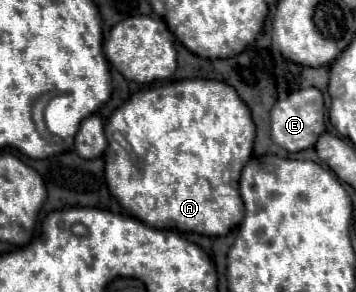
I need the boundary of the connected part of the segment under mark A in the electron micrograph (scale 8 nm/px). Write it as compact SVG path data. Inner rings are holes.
M192 78L140 90L132 94L124 106L116 108L106 122L108 150L104 174L108 190L134 218L154 228L224 236L244 218L244 206L238 194L238 178L240 170L252 156L254 132L256 130L248 106L226 82ZM118 134L126 138L126 142L132 146L132 152L126 152L118 144Z

